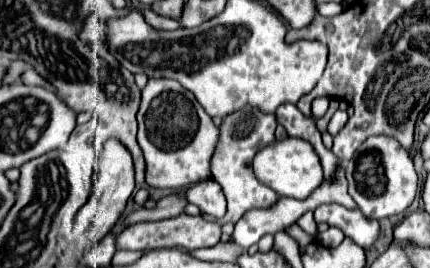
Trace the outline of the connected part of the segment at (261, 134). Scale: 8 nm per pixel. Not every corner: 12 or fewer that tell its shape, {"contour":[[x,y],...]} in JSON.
{"contour":[[244,108],[224,118],[212,178],[238,222],[280,196],[252,174],[276,140],[274,114]]}

